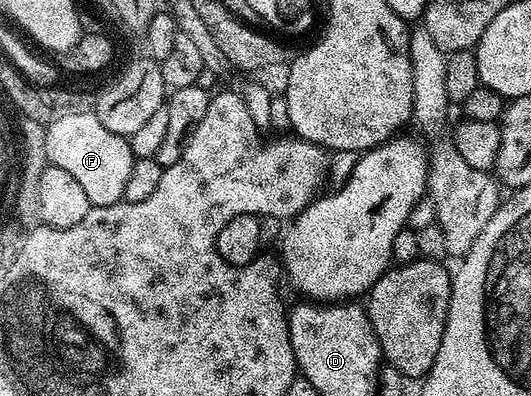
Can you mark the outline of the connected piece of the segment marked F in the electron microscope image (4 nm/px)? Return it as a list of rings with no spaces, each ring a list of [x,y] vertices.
[[[95,112],[63,116],[46,127],[46,155],[49,165],[62,167],[86,190],[92,205],[113,205],[124,200],[130,167],[136,158],[127,137],[118,135],[103,125]]]

